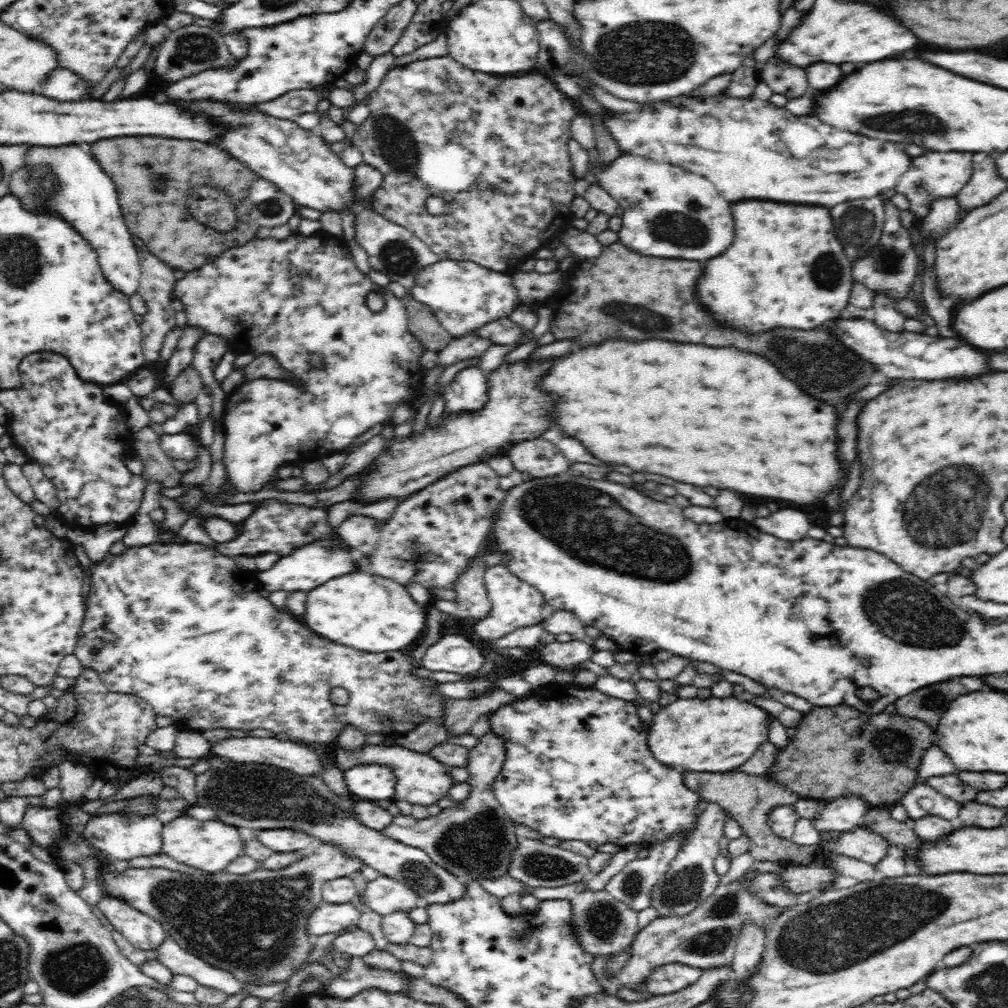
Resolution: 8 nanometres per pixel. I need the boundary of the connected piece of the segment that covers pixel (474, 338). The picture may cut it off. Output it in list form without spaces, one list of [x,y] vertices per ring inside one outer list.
[[[476,334],[452,339],[439,351],[437,364],[449,366],[455,362],[482,358],[494,345],[488,338]]]

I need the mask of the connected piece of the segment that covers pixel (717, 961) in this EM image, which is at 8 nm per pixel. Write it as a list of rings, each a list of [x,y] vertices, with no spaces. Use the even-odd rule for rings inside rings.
[[[750,868],[737,879],[728,883],[721,883],[716,892],[708,900],[704,900],[700,907],[692,910],[692,914],[682,918],[656,918],[637,934],[633,944],[633,957],[620,970],[618,979],[633,990],[639,987],[654,966],[665,965],[671,962],[682,963],[699,969],[707,969],[732,963],[736,944],[740,940],[740,932],[746,924],[757,926],[766,933],[786,908],[777,913],[768,913],[773,904],[762,899],[756,891],[752,891],[750,882],[756,880],[764,872]]]

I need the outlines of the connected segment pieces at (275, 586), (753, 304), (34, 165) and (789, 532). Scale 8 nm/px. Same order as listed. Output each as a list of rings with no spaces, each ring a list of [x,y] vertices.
[[[312,544],[306,548],[300,548],[294,556],[288,558],[280,558],[270,570],[262,572],[262,588],[268,595],[268,592],[278,592],[278,590],[312,590],[320,584],[324,584],[326,580],[340,576],[340,574],[348,574],[354,570],[354,564],[350,560],[350,556],[346,552],[336,552],[330,554],[324,550],[324,546]]]
[[[734,202],[731,204],[736,238],[734,244],[718,258],[710,260],[706,274],[700,280],[700,298],[710,310],[732,322],[736,328],[760,332],[776,326],[816,328],[828,320],[838,319],[848,305],[852,288],[853,263],[847,259],[843,246],[836,244],[830,210],[824,206],[796,206],[784,202]]]
[[[79,145],[64,146],[33,146],[28,150],[28,165],[12,175],[10,193],[14,193],[22,199],[24,207],[30,207],[34,211],[58,211],[68,224],[76,230],[97,252],[97,259],[101,271],[116,290],[130,297],[138,292],[140,282],[140,257],[133,242],[133,235],[124,220],[118,191],[112,179],[102,171],[100,164],[92,155],[82,151]]]
[[[778,510],[768,518],[754,520],[754,524],[762,532],[772,534],[780,540],[788,540],[788,542],[804,540],[808,536],[808,530],[812,528],[808,516],[798,510]]]

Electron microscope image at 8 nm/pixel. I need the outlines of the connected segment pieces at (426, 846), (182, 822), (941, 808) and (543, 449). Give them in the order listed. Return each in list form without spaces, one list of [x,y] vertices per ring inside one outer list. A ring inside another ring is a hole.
[[[486,733],[469,750],[465,769],[469,774],[466,782],[470,788],[466,798],[423,819],[414,817],[412,813],[398,815],[382,831],[398,842],[423,850],[432,862],[464,882],[496,880],[508,875],[520,837],[516,835],[516,823],[506,814],[493,791],[493,782],[504,768],[505,756],[501,738]]]
[[[181,816],[166,823],[162,830],[163,853],[174,861],[192,866],[205,874],[222,872],[234,858],[242,856],[242,850],[244,840],[240,838],[238,828],[228,826],[228,823],[219,819],[200,821],[194,817]]]
[[[914,785],[900,800],[908,816],[915,821],[927,815],[955,821],[962,804],[939,793],[930,785]]]
[[[522,440],[509,451],[513,470],[516,472],[528,472],[534,477],[550,476],[557,472],[564,473],[568,469],[568,462],[562,456],[562,452],[546,440]]]

